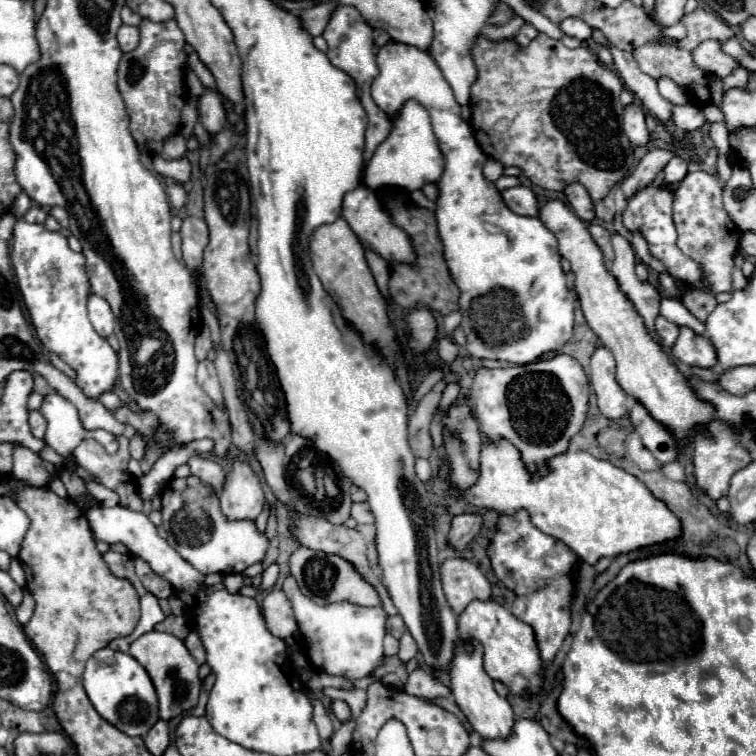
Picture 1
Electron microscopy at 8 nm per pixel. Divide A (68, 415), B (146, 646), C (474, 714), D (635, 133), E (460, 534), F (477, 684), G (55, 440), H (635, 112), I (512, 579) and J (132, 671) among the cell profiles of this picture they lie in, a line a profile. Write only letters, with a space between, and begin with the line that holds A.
A G
B
C F
D H
E
I
J

